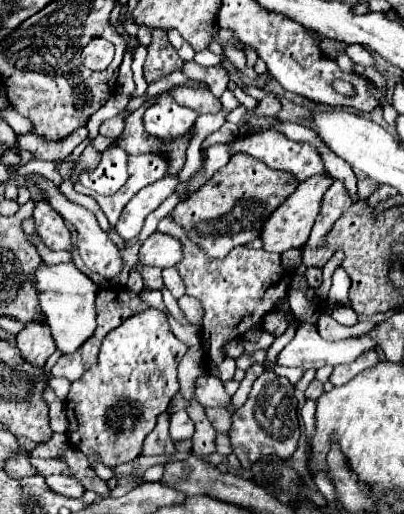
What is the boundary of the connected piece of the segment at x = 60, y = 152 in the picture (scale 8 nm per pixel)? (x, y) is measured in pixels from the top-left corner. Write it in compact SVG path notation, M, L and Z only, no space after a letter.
M85 127L77 129L75 133L71 133L69 137L65 137L63 141L57 141L57 143L49 143L33 133L17 135L19 147L31 151L35 155L35 159L43 159L43 161L65 161L75 151L75 147L81 145L85 139L87 139Z

